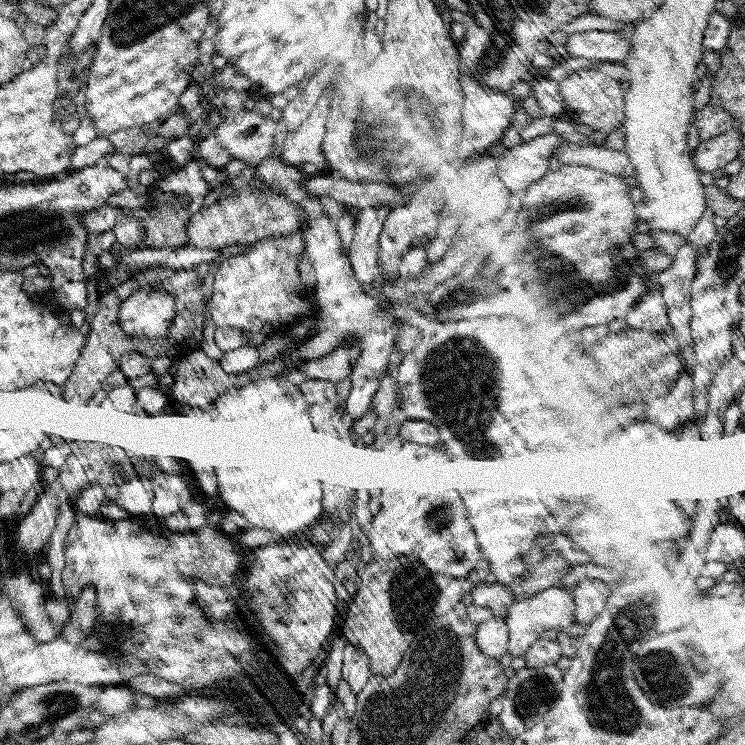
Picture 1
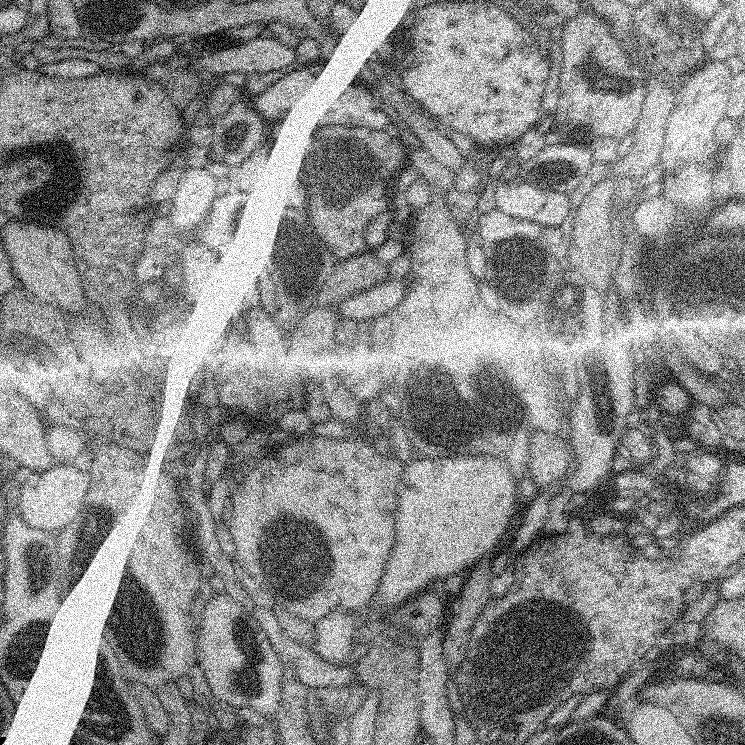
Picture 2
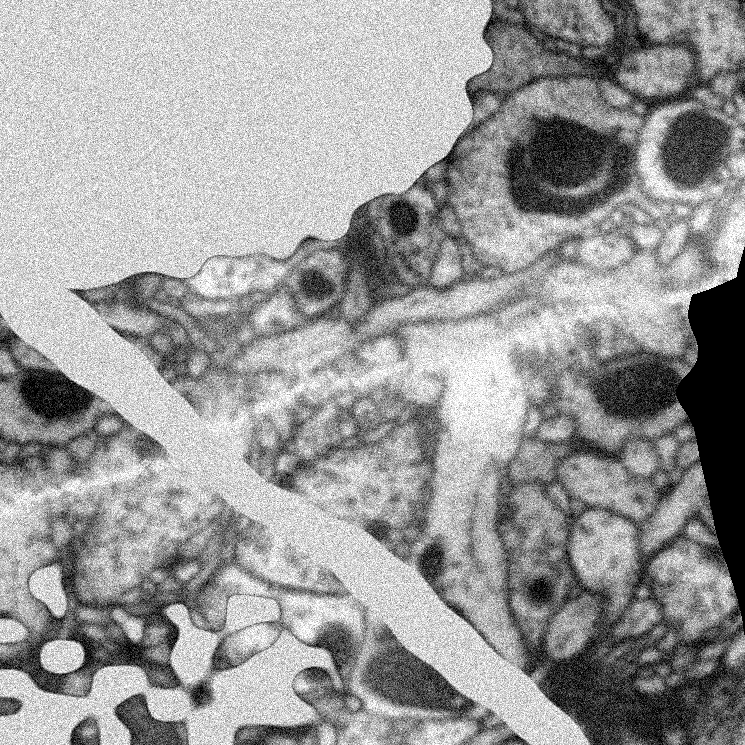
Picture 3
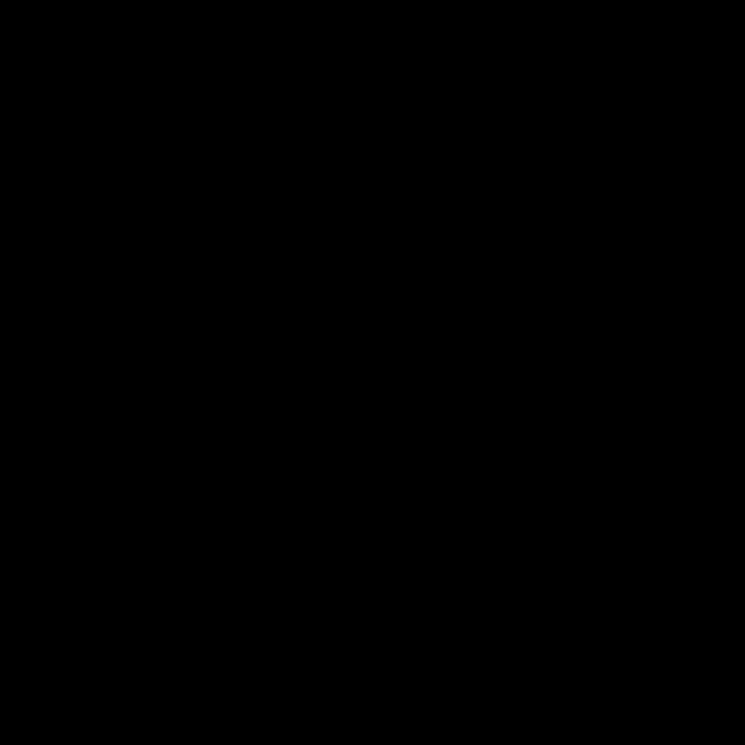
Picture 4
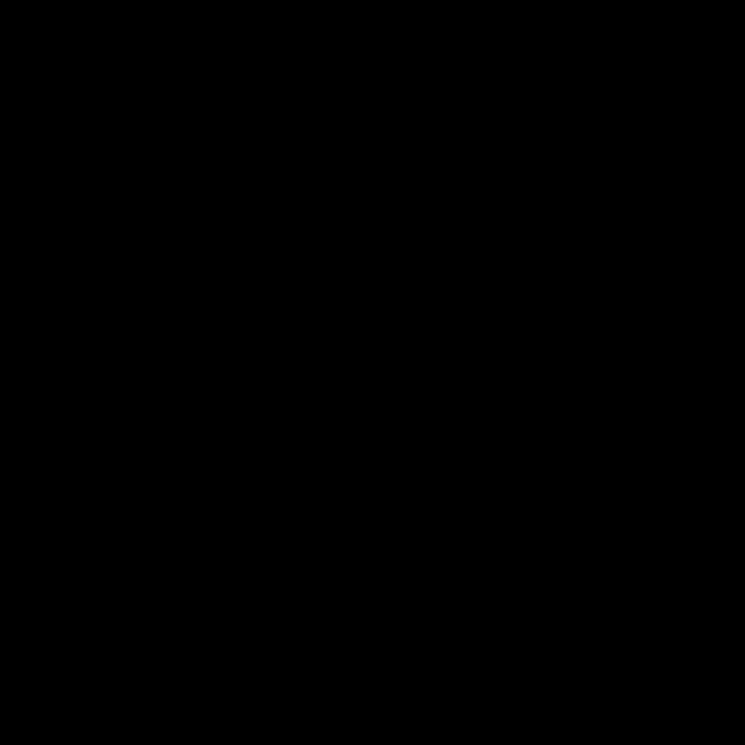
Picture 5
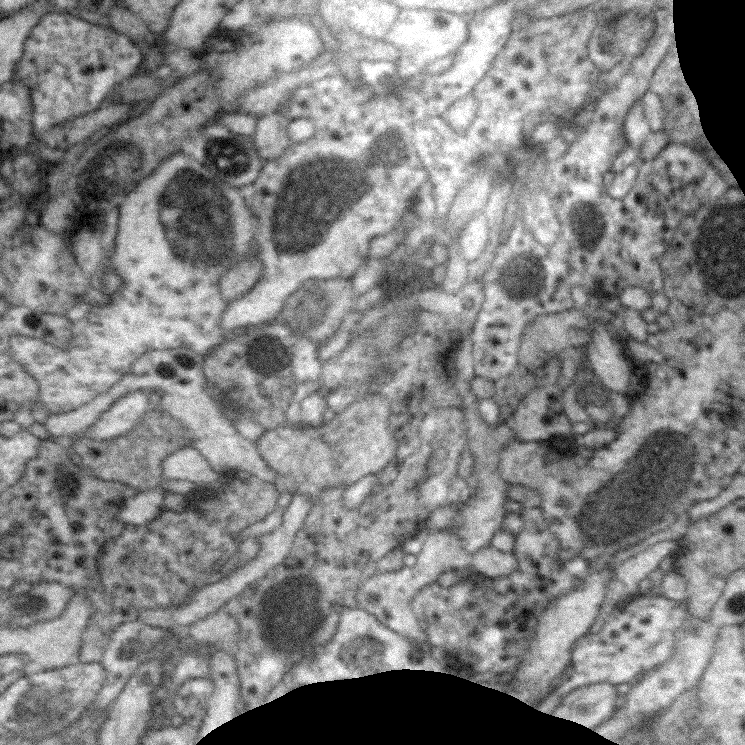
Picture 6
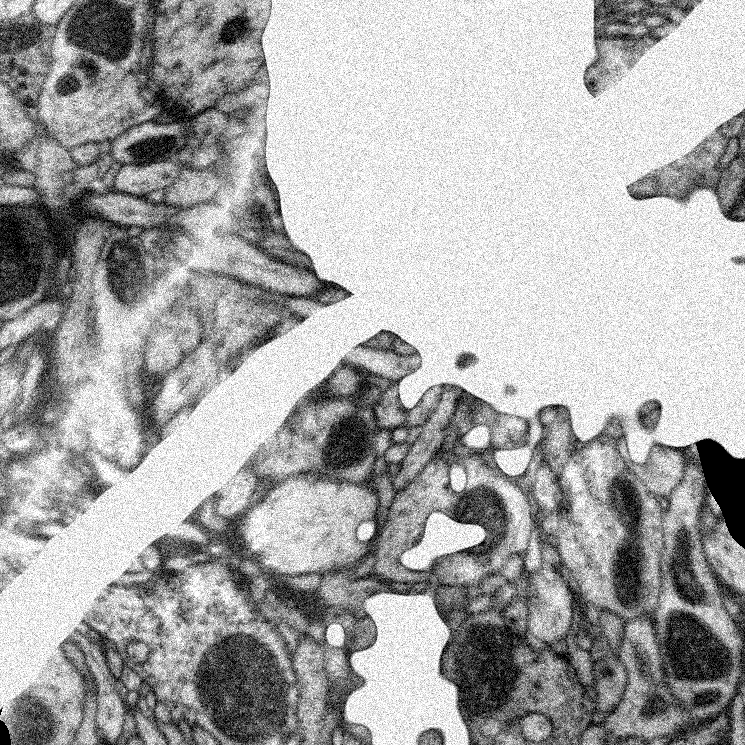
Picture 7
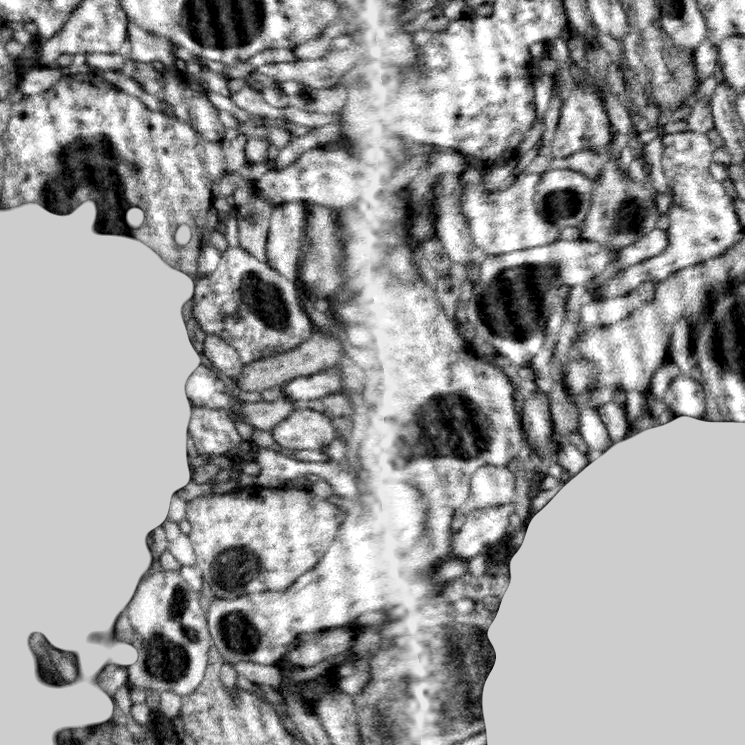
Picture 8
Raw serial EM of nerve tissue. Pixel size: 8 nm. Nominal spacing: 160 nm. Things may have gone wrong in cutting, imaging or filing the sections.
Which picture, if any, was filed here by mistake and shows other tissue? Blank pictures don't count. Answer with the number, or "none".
6

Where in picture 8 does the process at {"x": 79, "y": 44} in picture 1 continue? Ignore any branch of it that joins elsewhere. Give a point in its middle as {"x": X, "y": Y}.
{"x": 608, "y": 13}

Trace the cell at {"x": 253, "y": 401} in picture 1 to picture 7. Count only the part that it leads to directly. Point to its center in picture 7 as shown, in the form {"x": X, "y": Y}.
{"x": 310, "y": 532}

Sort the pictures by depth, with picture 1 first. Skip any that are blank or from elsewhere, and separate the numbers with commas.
1, 7, 2, 8, 3

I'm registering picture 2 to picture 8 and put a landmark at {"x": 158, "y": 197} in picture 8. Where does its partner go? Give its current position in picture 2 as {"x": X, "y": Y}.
{"x": 120, "y": 155}

